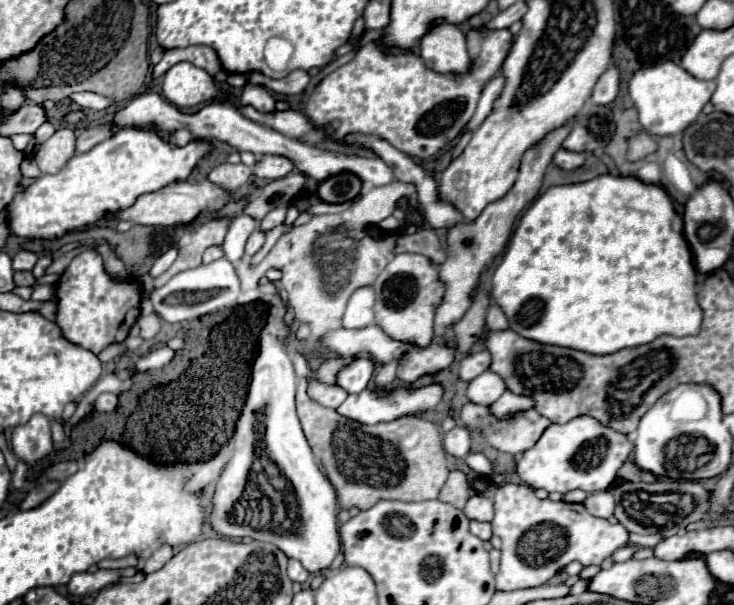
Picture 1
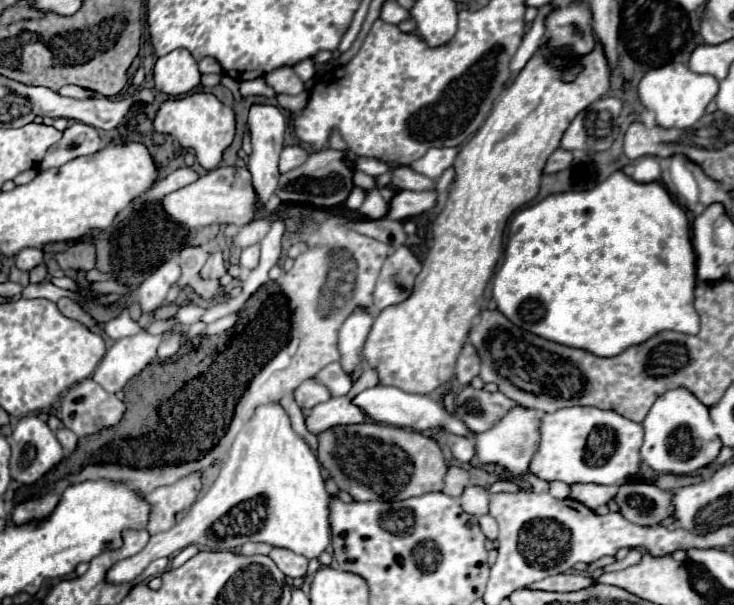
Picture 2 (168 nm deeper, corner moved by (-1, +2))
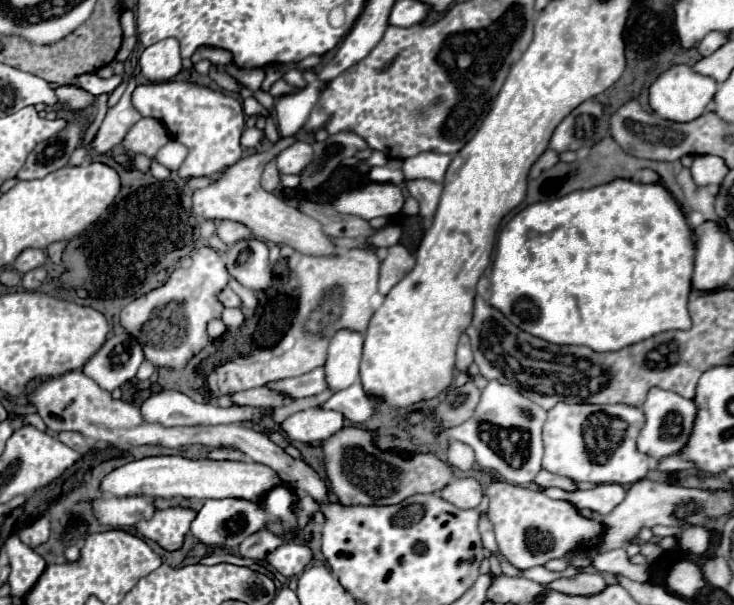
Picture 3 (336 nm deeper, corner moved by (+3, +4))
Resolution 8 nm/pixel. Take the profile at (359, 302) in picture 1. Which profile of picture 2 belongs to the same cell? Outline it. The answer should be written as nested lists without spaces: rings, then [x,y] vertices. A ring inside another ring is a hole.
[[[357,309],[351,317],[345,319],[339,331],[339,353],[341,353],[341,367],[353,381],[361,375],[361,351],[365,345],[365,339],[369,335],[369,329],[373,325],[373,317],[365,309]]]

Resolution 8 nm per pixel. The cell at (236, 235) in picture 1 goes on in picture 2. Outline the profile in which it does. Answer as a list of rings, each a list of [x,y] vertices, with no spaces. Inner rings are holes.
[[[257,103],[251,107],[249,111],[249,129],[251,129],[251,143],[253,143],[253,153],[249,155],[247,167],[253,175],[253,187],[261,199],[261,203],[267,203],[269,195],[275,191],[277,181],[279,181],[279,155],[283,149],[283,133],[285,133],[285,117],[281,115],[281,111],[273,105],[267,103]]]

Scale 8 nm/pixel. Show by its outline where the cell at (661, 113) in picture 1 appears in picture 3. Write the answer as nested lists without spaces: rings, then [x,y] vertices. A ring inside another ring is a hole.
[[[671,65],[669,69],[665,69],[649,87],[649,105],[651,109],[661,115],[663,119],[669,121],[693,121],[699,115],[705,113],[707,103],[713,99],[717,91],[717,81],[709,79],[705,75],[695,73],[689,65]]]

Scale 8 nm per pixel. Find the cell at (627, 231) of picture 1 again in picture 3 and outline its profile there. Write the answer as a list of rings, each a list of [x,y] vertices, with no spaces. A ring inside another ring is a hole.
[[[613,179],[611,183],[597,185],[591,189],[583,191],[573,191],[565,197],[549,199],[549,201],[539,201],[533,205],[527,205],[521,209],[499,233],[497,241],[497,253],[491,269],[491,299],[489,303],[497,307],[513,325],[521,327],[523,331],[529,331],[531,335],[537,335],[549,343],[557,345],[583,345],[589,347],[597,353],[607,353],[607,351],[619,351],[627,345],[645,341],[661,331],[671,331],[671,329],[689,329],[691,327],[691,317],[687,311],[687,297],[691,291],[691,273],[693,273],[693,255],[695,255],[695,245],[693,245],[693,233],[685,221],[685,215],[677,201],[671,197],[671,193],[659,185],[659,183],[639,183],[631,179]]]

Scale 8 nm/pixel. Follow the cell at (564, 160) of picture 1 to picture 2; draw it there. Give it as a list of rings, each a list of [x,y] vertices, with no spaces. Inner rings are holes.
[[[557,149],[557,151],[553,151],[551,157],[547,159],[547,165],[545,165],[543,173],[557,173],[557,171],[563,171],[563,169],[567,169],[567,167],[571,165],[571,161],[573,161],[571,151],[567,151],[567,149]]]

